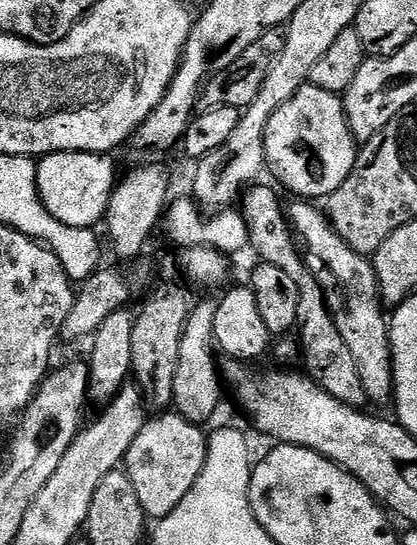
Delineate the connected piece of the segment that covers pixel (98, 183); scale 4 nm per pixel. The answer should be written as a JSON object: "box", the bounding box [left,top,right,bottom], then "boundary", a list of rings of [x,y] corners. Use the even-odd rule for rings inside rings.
{"box":[37,152,114,228],"boundary":[[[49,152],[37,161],[38,197],[42,204],[64,226],[94,228],[105,217],[110,196],[114,193],[114,159],[100,152]]]}

